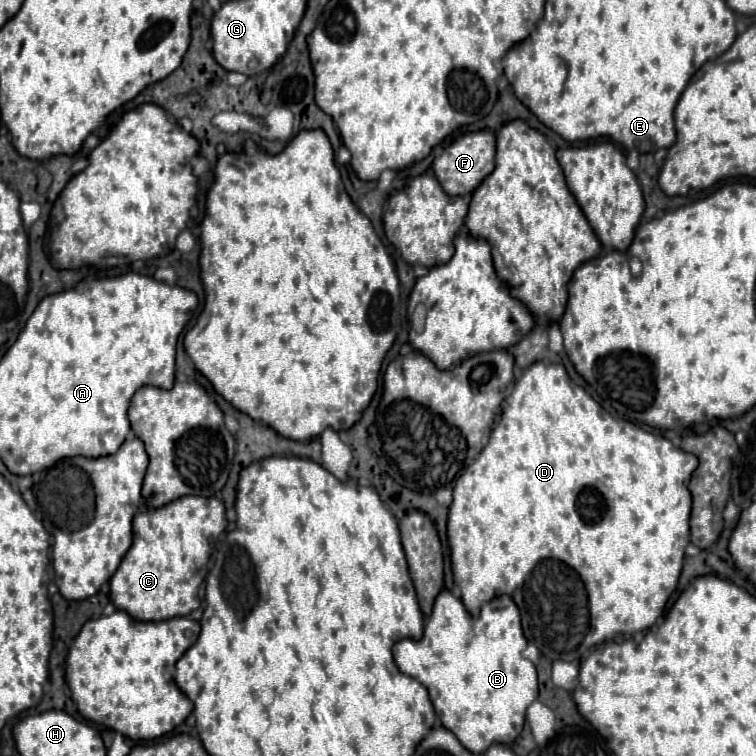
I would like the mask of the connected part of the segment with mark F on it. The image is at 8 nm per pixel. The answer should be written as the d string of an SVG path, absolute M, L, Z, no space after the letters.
M488 130L472 132L466 136L458 136L444 152L434 158L434 174L446 194L450 196L470 196L492 172L494 172L494 156L496 156L496 136Z

